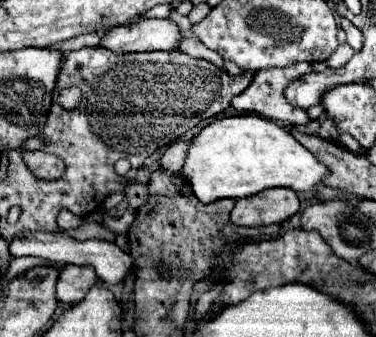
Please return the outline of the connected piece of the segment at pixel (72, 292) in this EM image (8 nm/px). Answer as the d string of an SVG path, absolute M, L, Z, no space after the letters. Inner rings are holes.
M65 265L57 281L57 297L61 303L79 303L97 281L99 279L91 265Z

